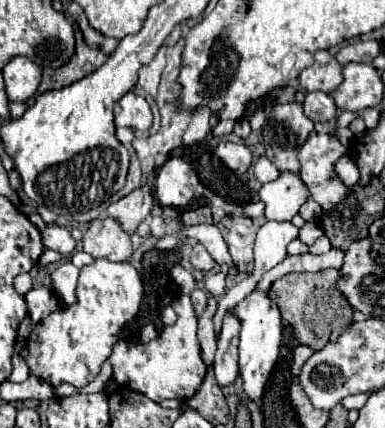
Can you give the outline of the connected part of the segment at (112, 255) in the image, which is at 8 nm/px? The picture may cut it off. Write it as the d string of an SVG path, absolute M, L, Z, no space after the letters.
M94 219L84 233L84 251L92 257L106 257L110 261L128 261L132 255L130 235L122 231L116 219Z

